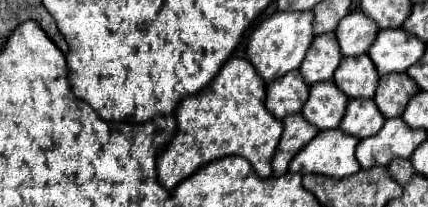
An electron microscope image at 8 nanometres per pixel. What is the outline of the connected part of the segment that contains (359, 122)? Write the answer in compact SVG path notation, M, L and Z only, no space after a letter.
M355 98L347 106L347 112L341 122L341 130L357 138L367 138L367 136L375 136L383 128L383 124L385 124L385 116L377 110L377 104L373 100Z

